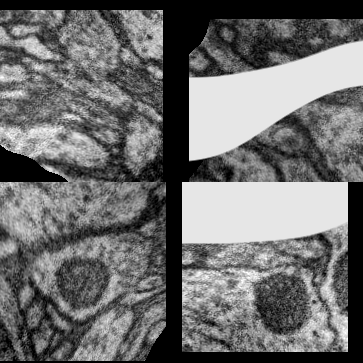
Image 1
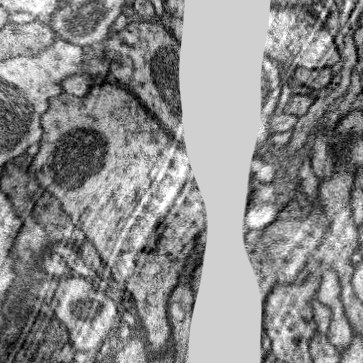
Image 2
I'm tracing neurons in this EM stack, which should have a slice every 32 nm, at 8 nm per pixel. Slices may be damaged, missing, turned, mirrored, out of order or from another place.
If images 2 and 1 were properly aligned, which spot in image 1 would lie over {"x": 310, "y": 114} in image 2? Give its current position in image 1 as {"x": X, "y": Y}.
{"x": 26, "y": 341}

